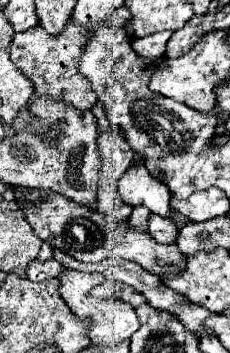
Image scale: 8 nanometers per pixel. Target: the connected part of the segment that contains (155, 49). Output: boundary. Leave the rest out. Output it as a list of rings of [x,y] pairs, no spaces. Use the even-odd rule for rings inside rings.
[[[168,30],[156,32],[154,36],[148,36],[148,38],[136,38],[132,42],[132,46],[142,58],[158,58],[158,56],[164,56],[164,46],[170,36],[172,36],[172,32],[168,32]]]

